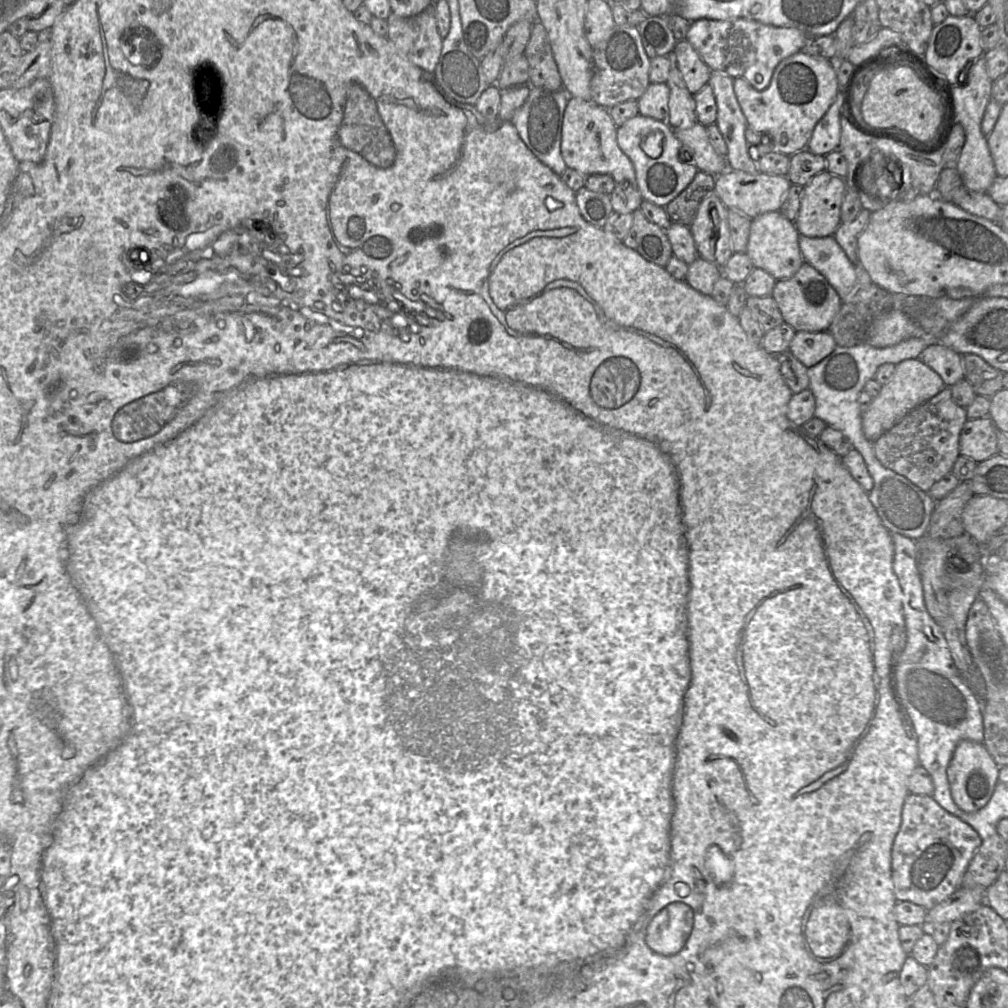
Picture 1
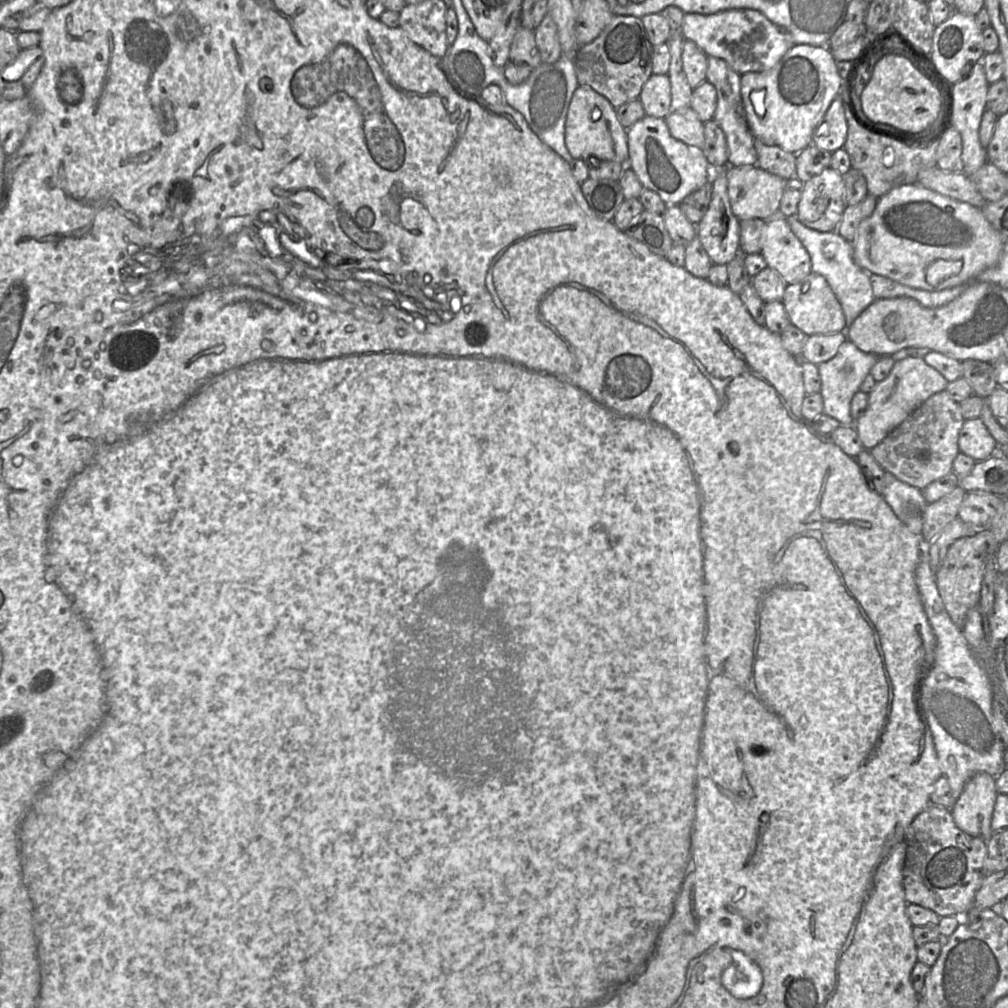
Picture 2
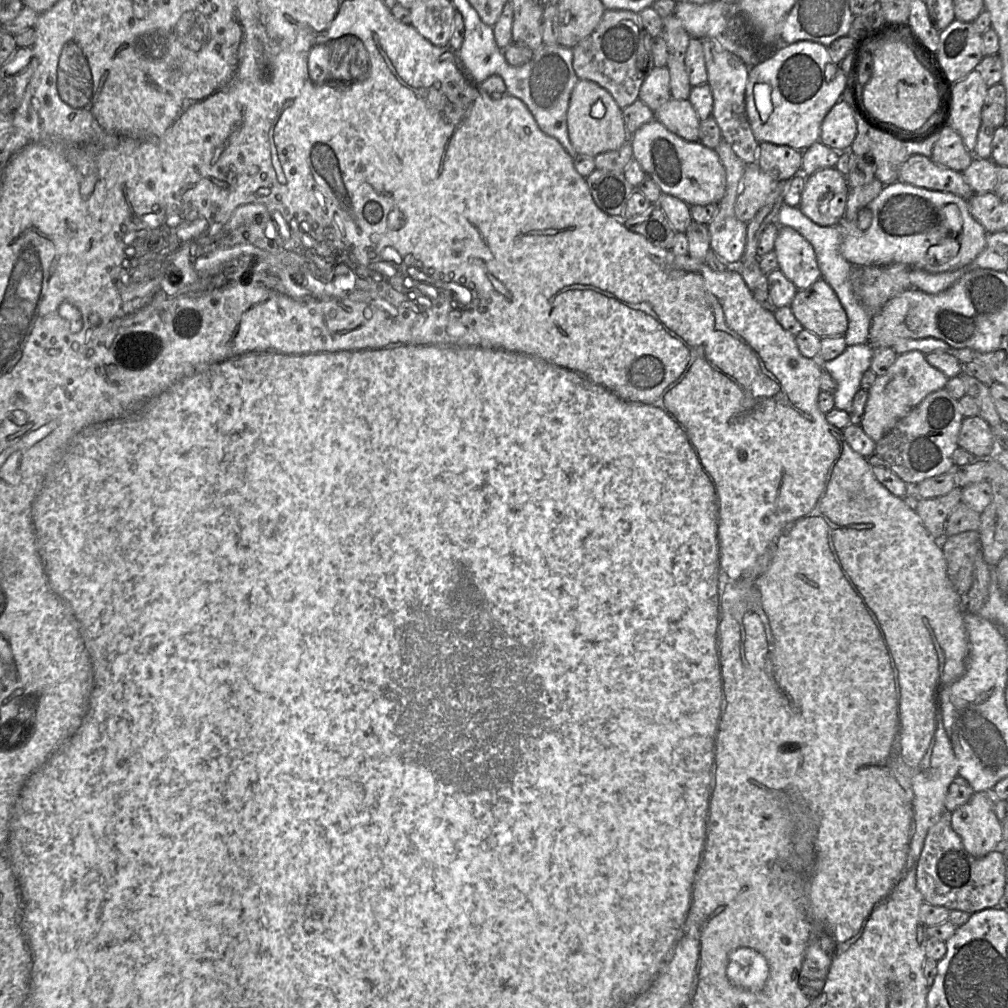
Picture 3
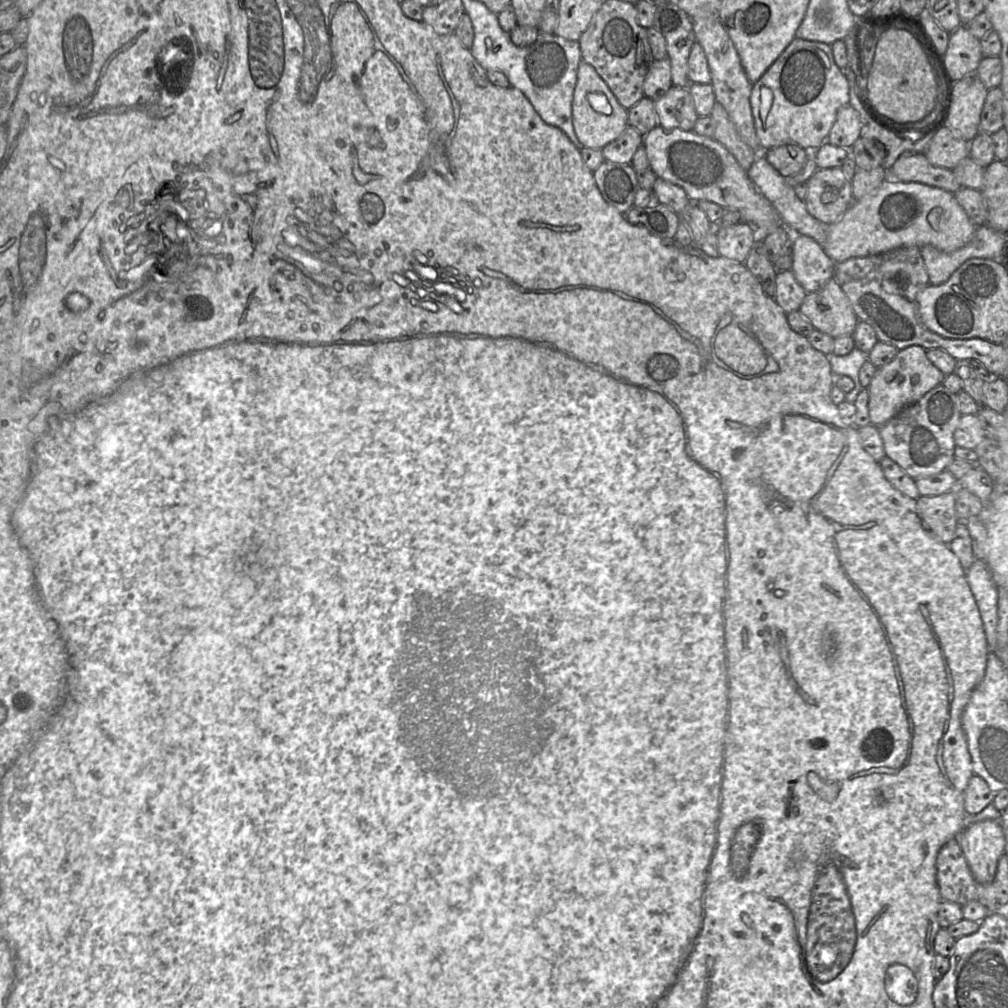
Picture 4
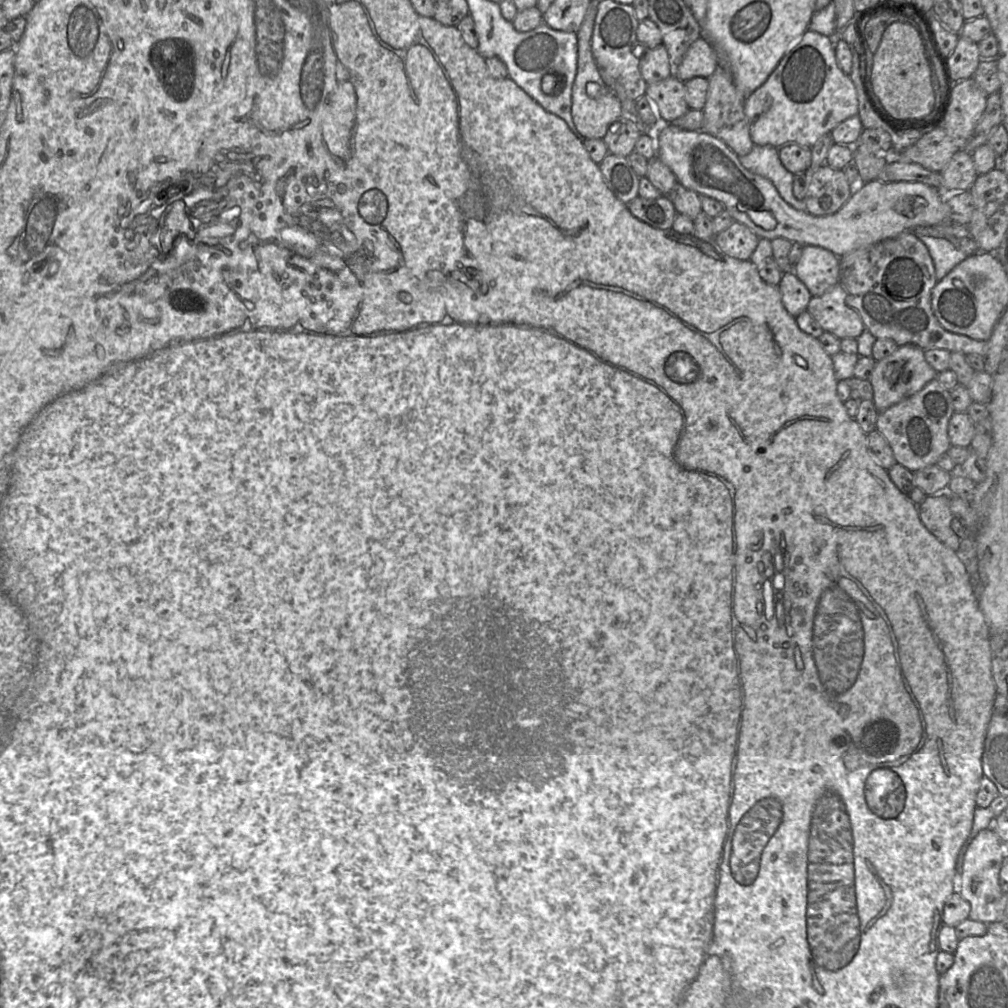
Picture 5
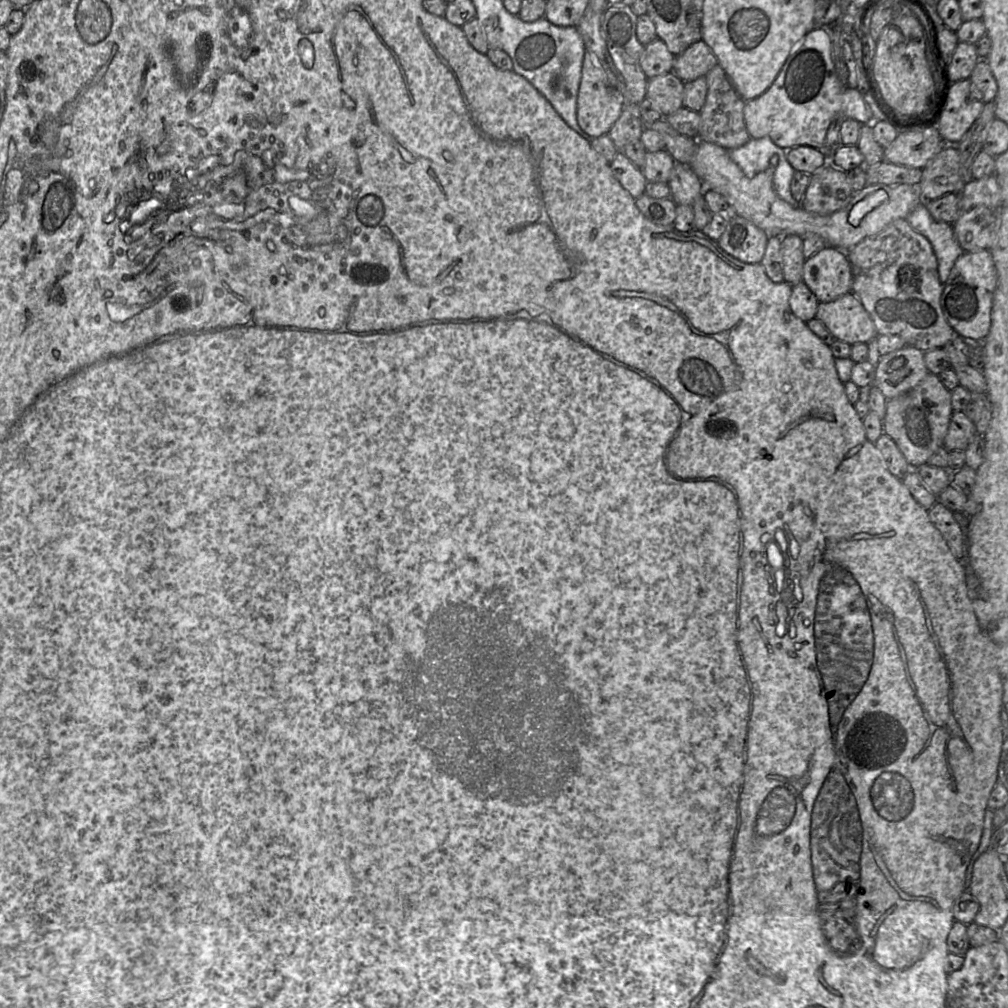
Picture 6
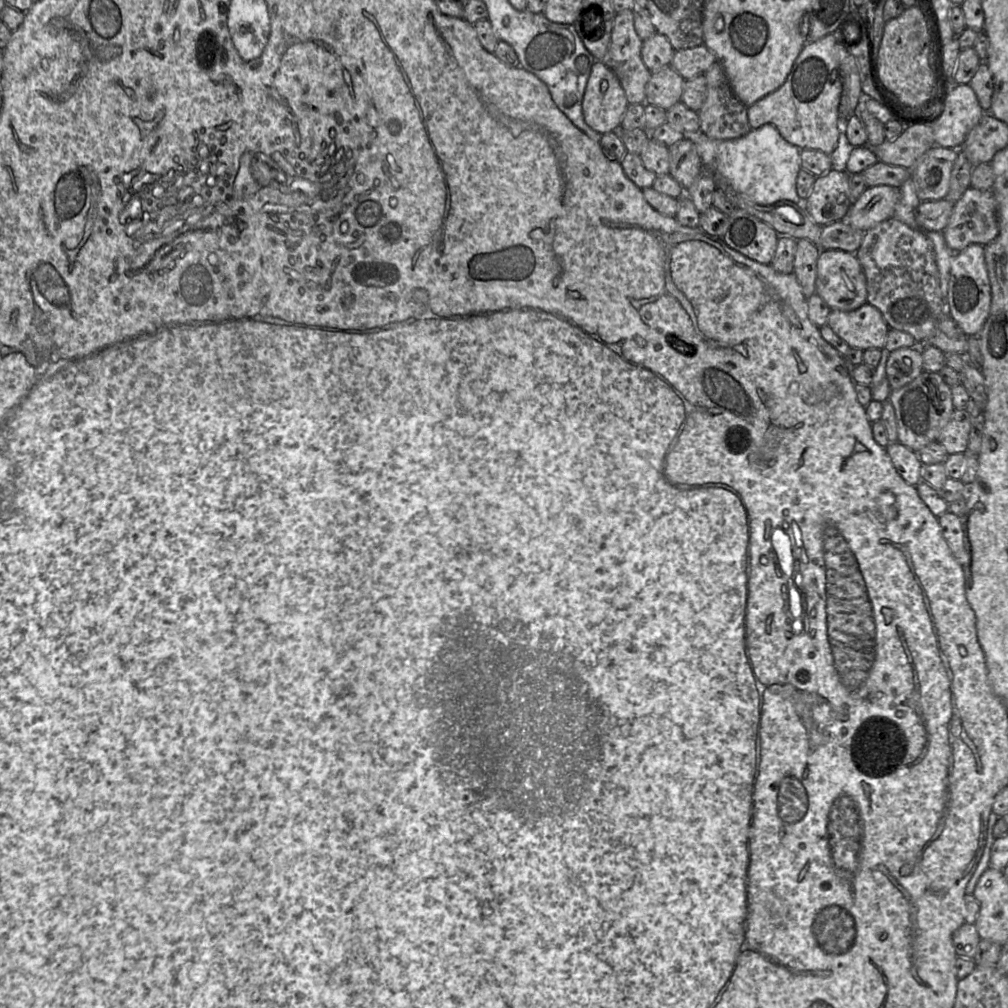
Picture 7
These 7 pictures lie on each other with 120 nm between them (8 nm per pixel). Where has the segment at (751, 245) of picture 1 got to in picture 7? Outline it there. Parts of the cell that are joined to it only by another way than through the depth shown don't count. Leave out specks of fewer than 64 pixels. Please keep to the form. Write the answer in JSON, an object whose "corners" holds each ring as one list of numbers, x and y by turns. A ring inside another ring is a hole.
{"corners":[[837,249,821,250,817,260,815,288,815,294,819,295,831,310,853,311,867,303,866,276,854,253]]}

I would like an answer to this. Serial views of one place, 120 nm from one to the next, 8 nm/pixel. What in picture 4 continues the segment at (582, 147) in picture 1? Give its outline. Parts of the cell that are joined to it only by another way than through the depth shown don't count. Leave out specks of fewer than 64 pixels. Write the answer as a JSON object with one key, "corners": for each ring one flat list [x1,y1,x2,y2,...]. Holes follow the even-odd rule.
{"corners":[[581,61,572,101,572,124,574,132,584,147,602,149,617,139,628,126,628,110,617,100,595,68]]}

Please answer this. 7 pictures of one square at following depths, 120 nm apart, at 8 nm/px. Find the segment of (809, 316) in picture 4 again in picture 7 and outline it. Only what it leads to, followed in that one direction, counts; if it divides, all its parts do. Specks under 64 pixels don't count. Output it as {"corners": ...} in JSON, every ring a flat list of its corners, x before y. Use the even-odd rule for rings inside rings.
{"corners":[[870,303,853,311,831,310,826,325,850,347,862,351,885,348,890,330,882,313]]}

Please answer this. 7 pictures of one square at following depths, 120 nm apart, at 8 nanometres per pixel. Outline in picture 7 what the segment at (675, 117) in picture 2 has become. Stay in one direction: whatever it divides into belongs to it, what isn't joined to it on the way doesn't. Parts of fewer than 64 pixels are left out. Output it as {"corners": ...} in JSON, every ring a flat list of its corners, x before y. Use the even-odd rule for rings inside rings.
{"corners":[[671,65,652,72,645,87,645,104,667,111,681,102,685,81]]}

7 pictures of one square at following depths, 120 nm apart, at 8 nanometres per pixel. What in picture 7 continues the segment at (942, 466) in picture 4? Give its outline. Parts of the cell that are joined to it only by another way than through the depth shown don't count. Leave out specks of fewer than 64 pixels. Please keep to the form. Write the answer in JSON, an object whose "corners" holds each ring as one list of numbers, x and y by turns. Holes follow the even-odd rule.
{"corners":[[922,372,909,384,891,390,889,400,896,414,898,441,916,453,929,443,937,441,955,411,952,389,939,372]]}

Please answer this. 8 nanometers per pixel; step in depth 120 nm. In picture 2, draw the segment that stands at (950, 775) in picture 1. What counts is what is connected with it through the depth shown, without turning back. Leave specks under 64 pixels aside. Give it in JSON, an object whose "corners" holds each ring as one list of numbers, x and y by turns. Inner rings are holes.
{"corners":[[980,772,971,777,951,808,955,824,965,833,988,840,997,797,995,777]]}

